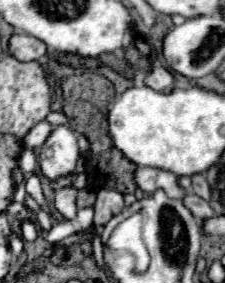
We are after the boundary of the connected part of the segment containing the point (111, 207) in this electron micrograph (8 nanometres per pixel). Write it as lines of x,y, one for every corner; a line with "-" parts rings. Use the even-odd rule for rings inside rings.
100,190
94,204
94,226
106,226
108,220
124,208
124,198
116,190

